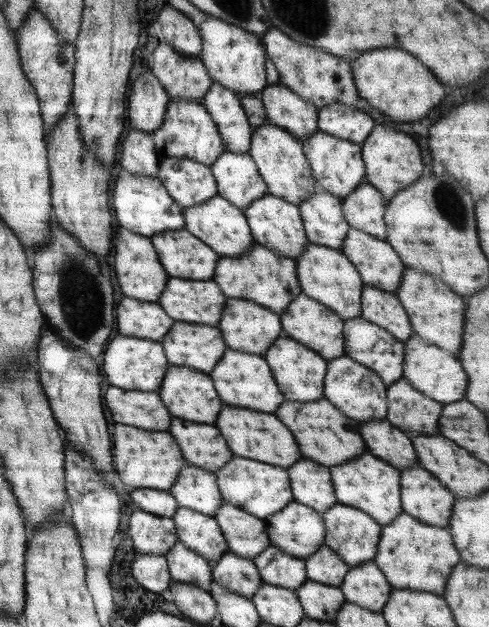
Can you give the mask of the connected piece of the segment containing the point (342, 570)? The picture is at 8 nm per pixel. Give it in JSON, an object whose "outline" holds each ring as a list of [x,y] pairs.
{"outline":[[[325,545],[303,560],[307,580],[334,588],[340,588],[343,576],[349,568],[335,552]]]}

